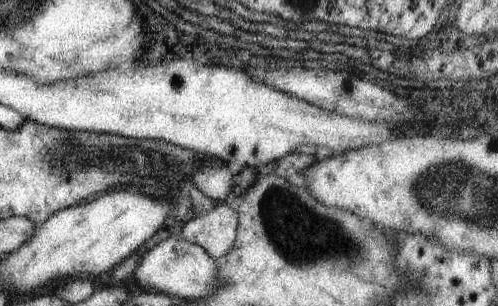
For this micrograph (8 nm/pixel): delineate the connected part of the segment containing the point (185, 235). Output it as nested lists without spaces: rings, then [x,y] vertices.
[[[215,204],[205,214],[189,219],[177,236],[199,245],[215,262],[230,249],[237,228],[237,215],[232,205]]]

